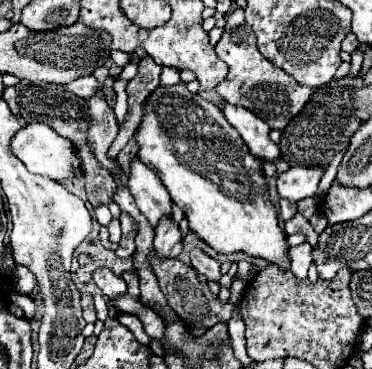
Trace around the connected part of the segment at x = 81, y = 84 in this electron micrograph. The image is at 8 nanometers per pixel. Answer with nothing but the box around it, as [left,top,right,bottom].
[66,76,102,100]

